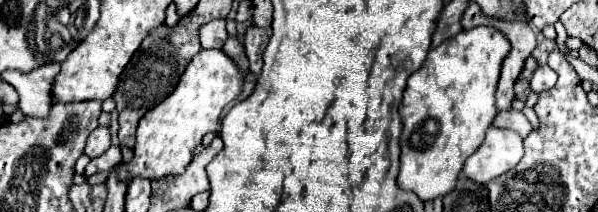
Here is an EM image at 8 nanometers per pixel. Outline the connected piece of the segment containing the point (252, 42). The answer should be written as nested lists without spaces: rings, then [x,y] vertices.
[[[251,25],[247,31],[245,31],[245,41],[243,41],[243,47],[245,47],[245,55],[249,59],[249,73],[253,75],[259,75],[261,71],[261,55],[267,47],[271,39],[271,29],[261,29],[261,27],[255,27]]]

